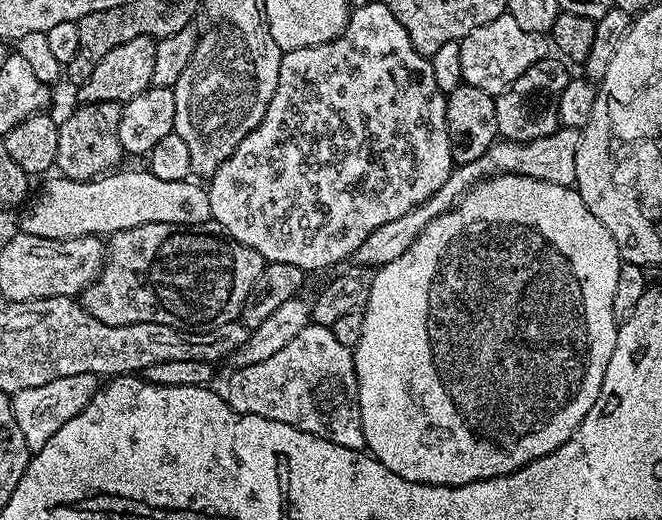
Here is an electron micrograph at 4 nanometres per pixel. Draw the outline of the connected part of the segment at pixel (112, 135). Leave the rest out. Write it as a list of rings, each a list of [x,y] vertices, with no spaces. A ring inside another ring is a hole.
[[[94,102],[80,104],[65,120],[59,121],[58,158],[55,171],[70,180],[94,180],[121,167],[120,159],[125,159],[126,153],[118,138],[118,122],[122,122],[122,105],[118,102]]]

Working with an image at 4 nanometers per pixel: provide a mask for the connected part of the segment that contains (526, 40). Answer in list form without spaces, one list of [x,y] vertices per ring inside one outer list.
[[[510,15],[494,18],[494,22],[486,22],[486,26],[478,26],[470,30],[460,41],[462,50],[462,78],[470,86],[478,86],[478,90],[486,90],[491,96],[501,96],[510,85],[518,82],[534,62],[545,59],[550,52],[550,44],[544,36],[530,34],[514,22]]]

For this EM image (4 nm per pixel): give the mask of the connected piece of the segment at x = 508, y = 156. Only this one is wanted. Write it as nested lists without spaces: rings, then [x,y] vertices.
[[[563,126],[546,138],[534,138],[526,142],[497,139],[496,143],[490,146],[490,150],[482,154],[482,158],[474,162],[455,165],[444,185],[430,198],[426,198],[426,202],[414,206],[414,210],[406,210],[402,218],[394,218],[394,222],[386,222],[386,226],[378,226],[378,230],[374,230],[374,234],[370,234],[370,238],[366,238],[362,246],[358,246],[354,257],[355,263],[359,267],[375,270],[394,262],[394,258],[402,258],[402,254],[410,250],[418,234],[426,230],[430,221],[456,207],[474,185],[487,180],[490,176],[503,176],[505,172],[509,172],[515,176],[529,176],[535,180],[550,182],[554,186],[573,187],[576,183],[574,158],[578,158],[579,141],[580,132],[577,129]]]

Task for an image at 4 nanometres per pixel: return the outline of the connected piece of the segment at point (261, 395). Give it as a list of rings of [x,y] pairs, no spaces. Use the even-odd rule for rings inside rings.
[[[310,323],[278,354],[254,365],[237,367],[233,372],[226,399],[235,412],[286,422],[286,426],[326,438],[338,446],[364,448],[356,358],[353,349],[334,338],[331,328]]]

